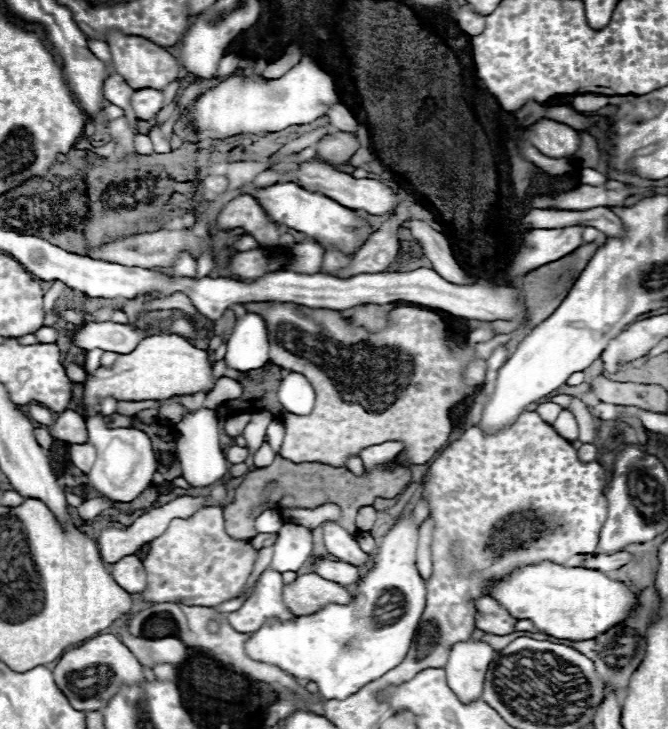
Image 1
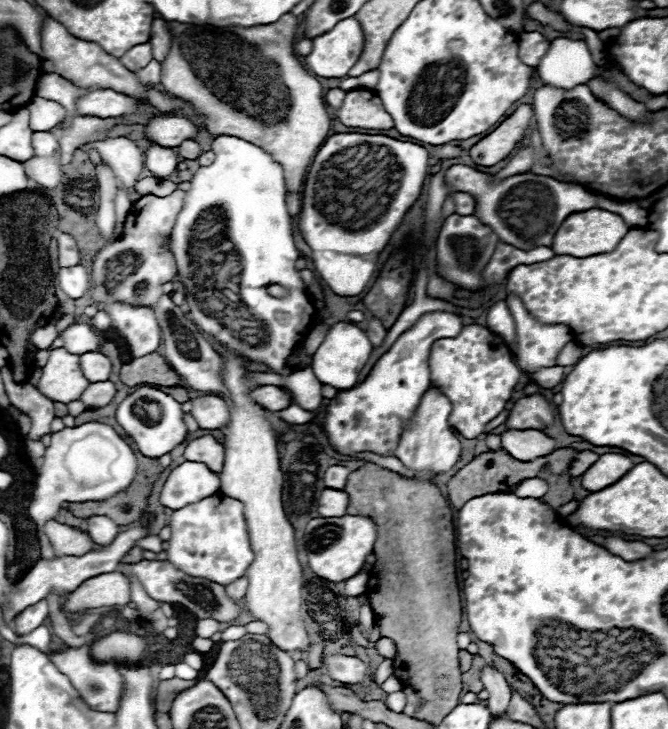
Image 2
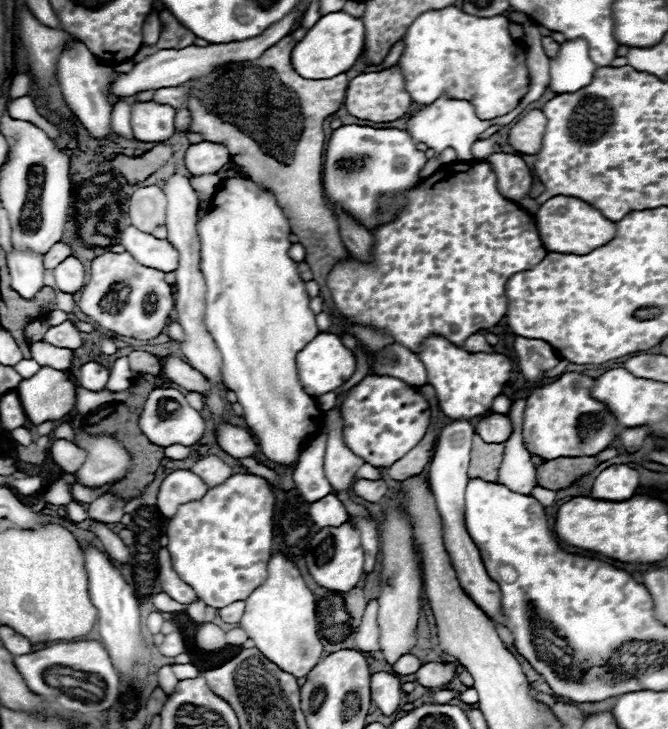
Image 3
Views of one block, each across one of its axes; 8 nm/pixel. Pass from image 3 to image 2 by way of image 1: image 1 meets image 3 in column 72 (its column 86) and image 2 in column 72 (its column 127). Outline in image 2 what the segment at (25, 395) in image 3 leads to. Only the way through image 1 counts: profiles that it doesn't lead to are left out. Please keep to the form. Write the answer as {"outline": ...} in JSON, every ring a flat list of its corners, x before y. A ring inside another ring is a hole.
{"outline":[[64,348,52,350,52,356,48,358,46,366,42,366,38,390,52,402,68,404,72,400,78,400,90,384,84,378,78,360,78,354,70,354]]}

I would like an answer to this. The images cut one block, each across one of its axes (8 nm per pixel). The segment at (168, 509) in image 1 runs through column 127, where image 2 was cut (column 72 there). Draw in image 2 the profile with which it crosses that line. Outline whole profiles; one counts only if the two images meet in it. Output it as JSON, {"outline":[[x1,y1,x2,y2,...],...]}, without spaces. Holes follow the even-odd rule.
{"outline":[[48,520,44,524,44,534,54,546,56,556,82,556,94,548,94,542,86,532,56,520]]}

